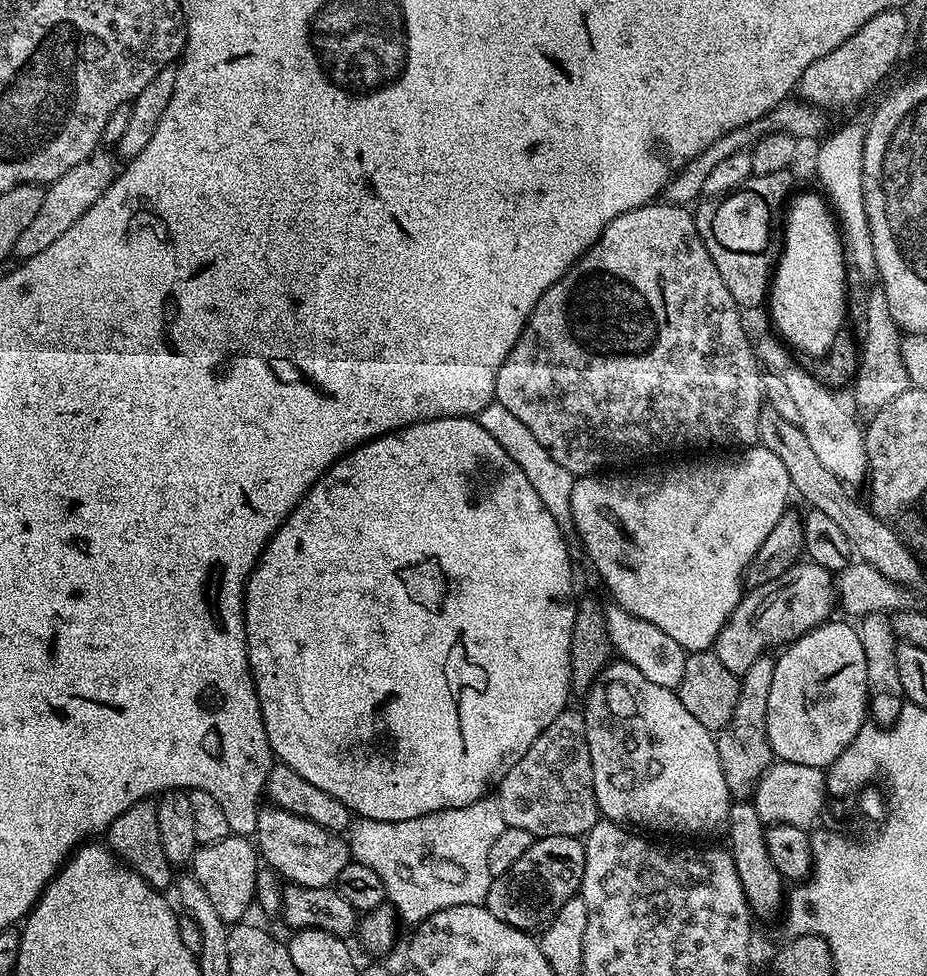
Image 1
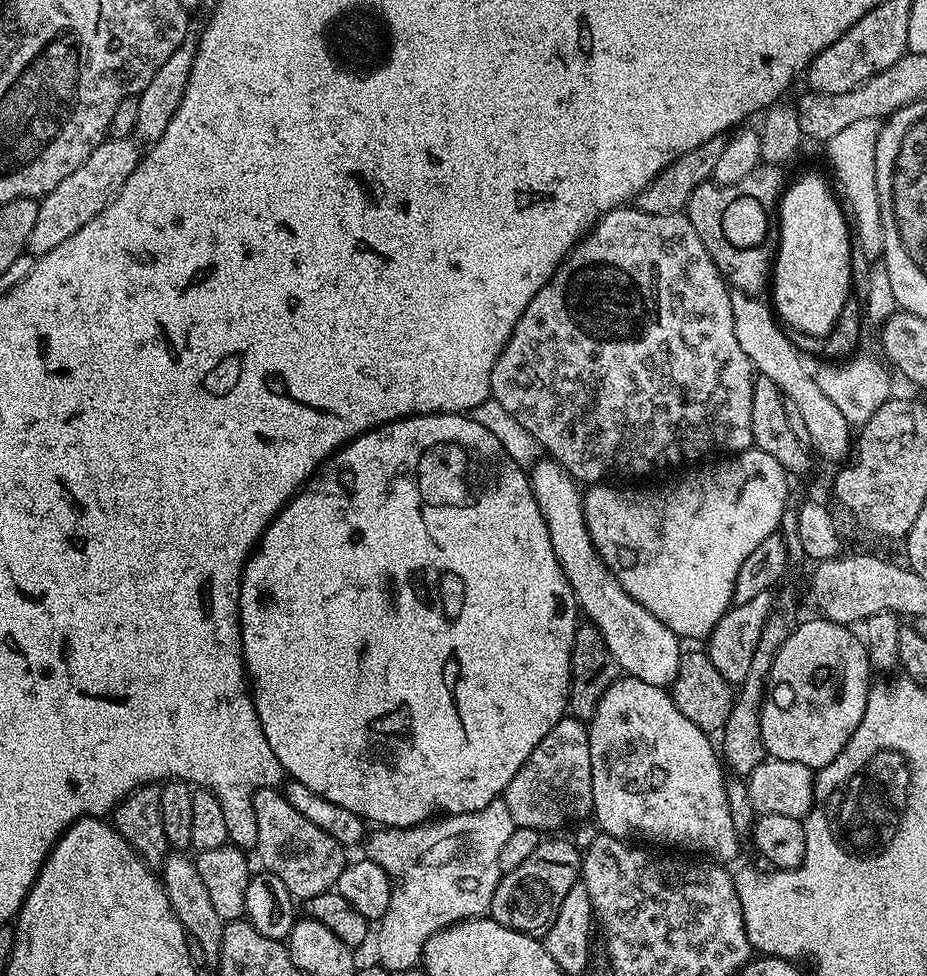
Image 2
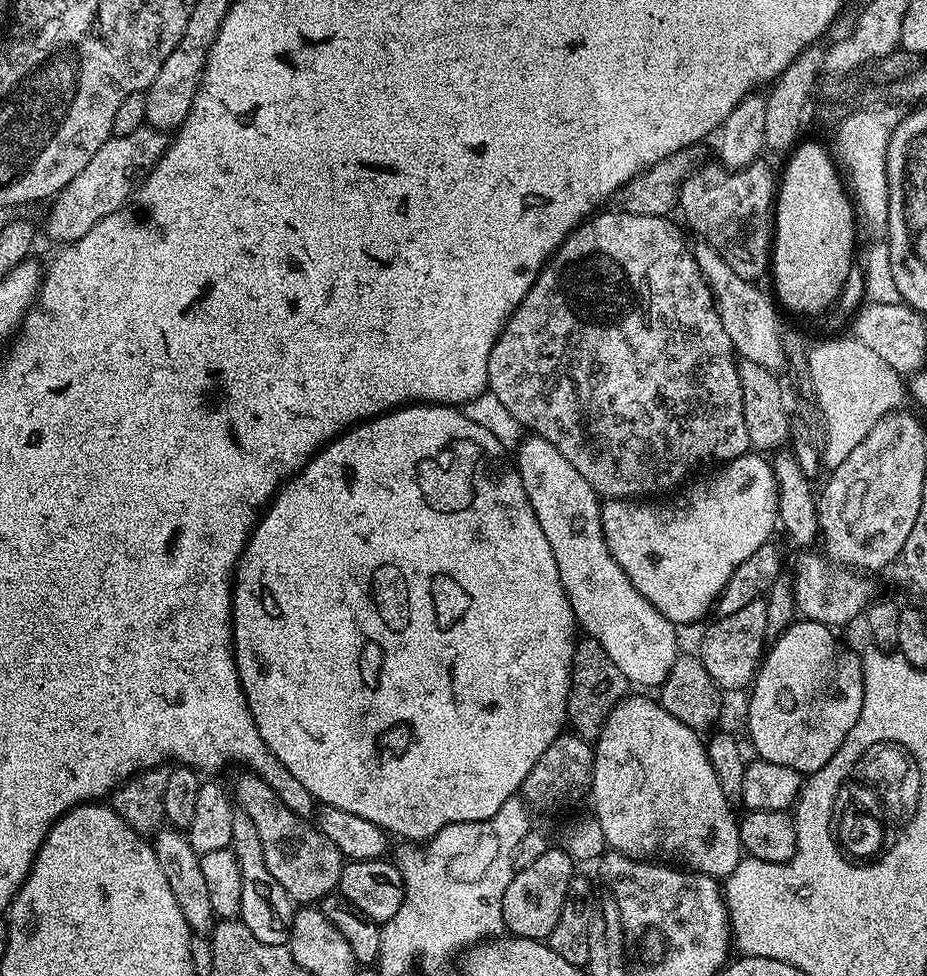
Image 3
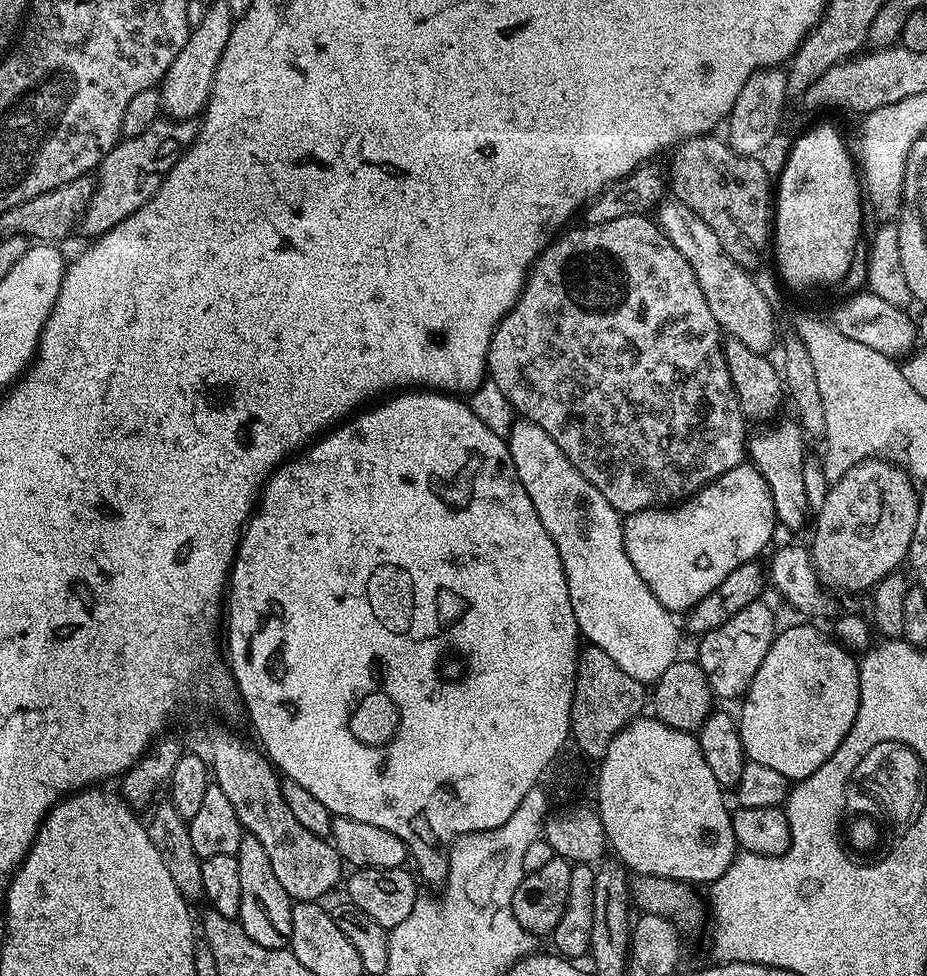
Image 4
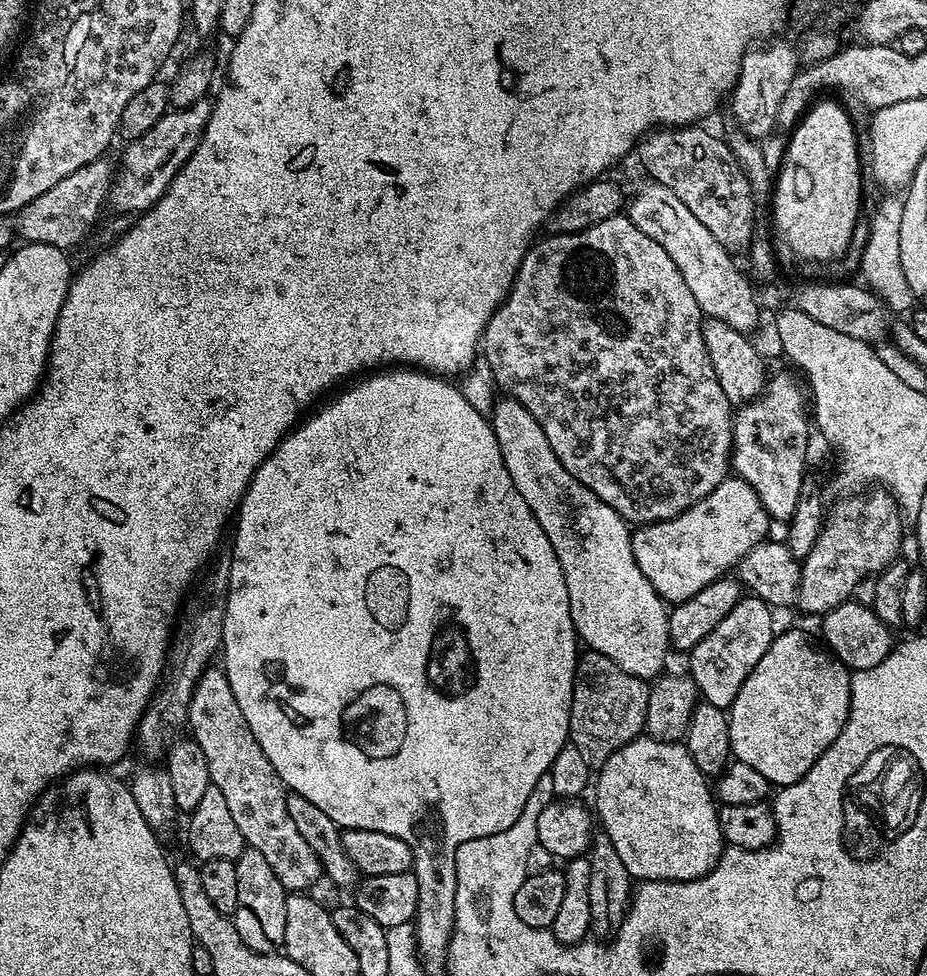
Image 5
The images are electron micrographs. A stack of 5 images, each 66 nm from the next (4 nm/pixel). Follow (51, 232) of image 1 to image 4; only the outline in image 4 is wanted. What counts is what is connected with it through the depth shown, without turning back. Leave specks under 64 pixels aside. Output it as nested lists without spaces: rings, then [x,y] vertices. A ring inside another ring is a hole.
[[[161,118],[142,130],[142,134],[121,139],[119,144],[112,147],[110,154],[106,154],[95,173],[92,197],[80,214],[78,232],[87,238],[95,238],[134,214],[134,210],[138,210],[156,193],[180,155],[196,140],[197,131],[196,120]]]

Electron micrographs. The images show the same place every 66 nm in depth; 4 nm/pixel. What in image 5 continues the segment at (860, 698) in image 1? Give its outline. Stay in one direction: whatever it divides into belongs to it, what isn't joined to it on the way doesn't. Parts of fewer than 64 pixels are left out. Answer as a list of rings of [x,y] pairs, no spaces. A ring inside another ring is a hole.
[[[792,628],[781,636],[771,637],[768,649],[754,666],[754,670],[742,682],[742,690],[727,709],[728,729],[732,756],[746,766],[758,770],[769,785],[783,786],[798,782],[818,762],[820,755],[838,738],[850,710],[850,686],[852,672],[831,652],[815,648],[808,636]]]

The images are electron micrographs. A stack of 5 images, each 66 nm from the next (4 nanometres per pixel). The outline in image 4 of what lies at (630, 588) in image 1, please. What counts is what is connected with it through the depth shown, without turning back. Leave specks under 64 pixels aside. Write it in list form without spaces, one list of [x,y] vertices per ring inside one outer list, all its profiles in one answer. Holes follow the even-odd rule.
[[[751,462],[726,470],[726,474],[711,480],[699,492],[675,506],[629,512],[623,517],[622,525],[626,558],[630,558],[634,570],[638,570],[638,578],[642,578],[650,594],[654,594],[664,609],[673,614],[687,613],[689,608],[702,602],[702,598],[706,598],[706,594],[710,594],[710,590],[714,590],[730,570],[756,560],[759,552],[771,542],[772,535],[778,532],[770,486],[766,486],[766,480]]]

